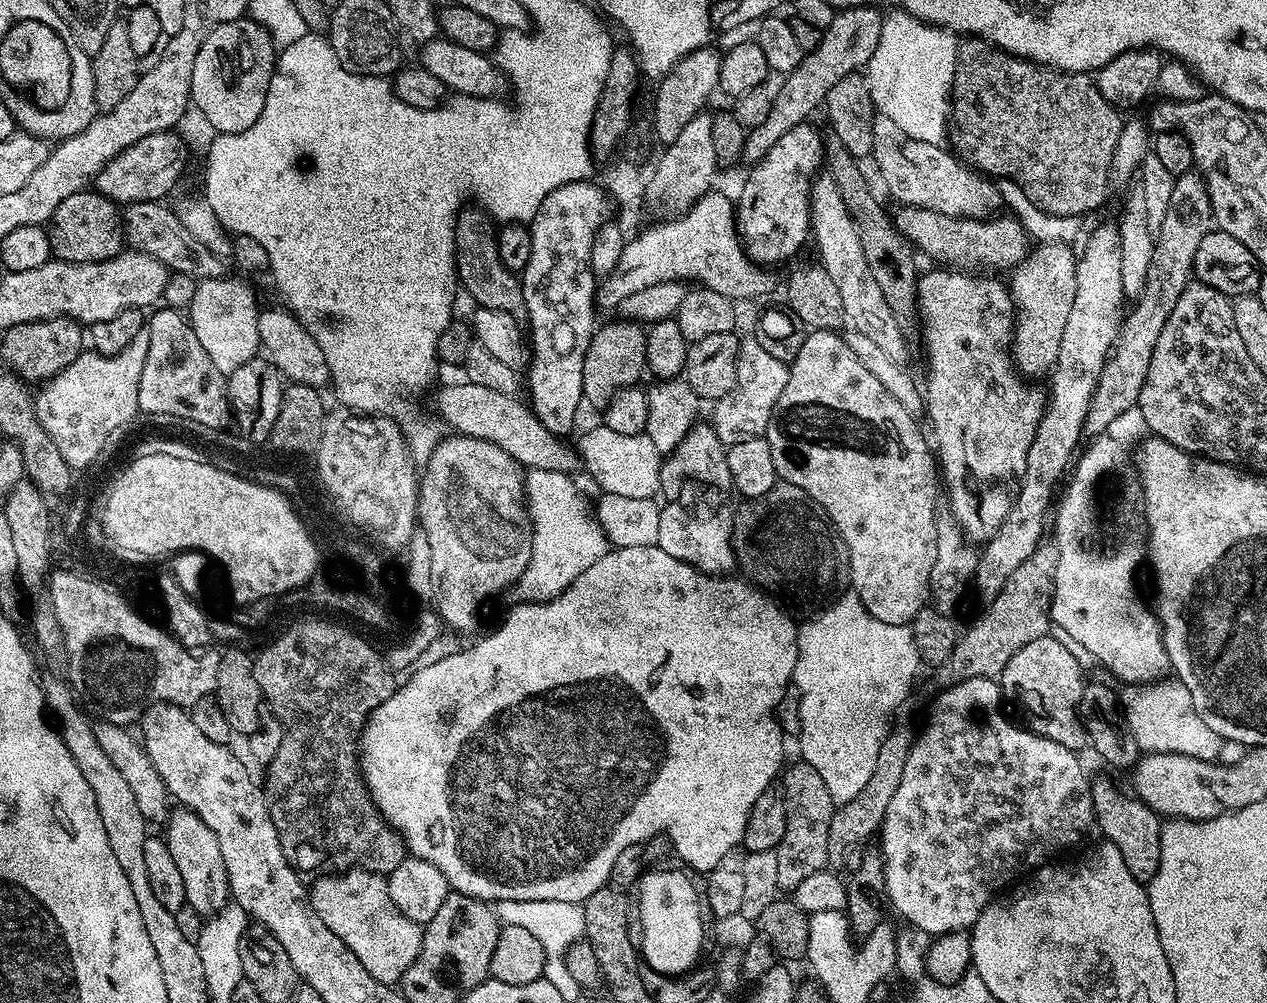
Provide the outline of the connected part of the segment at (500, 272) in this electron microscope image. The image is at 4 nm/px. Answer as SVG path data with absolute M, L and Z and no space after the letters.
M468 206L456 218L456 275L461 289L472 295L473 305L502 310L518 321L527 321L524 285L517 273L510 271L498 254L497 225L479 206Z

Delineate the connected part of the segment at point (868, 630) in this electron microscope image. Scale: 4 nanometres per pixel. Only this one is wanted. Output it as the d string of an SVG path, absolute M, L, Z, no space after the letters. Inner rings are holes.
M856 602L853 603L852 612L838 613L833 620L825 622L824 629L820 629L816 624L801 623L796 634L796 645L798 646L798 658L792 671L792 684L794 688L800 691L799 755L810 766L814 766L814 770L818 770L818 775L822 777L822 782L826 782L826 790L830 790L830 798L833 805L849 804L866 786L868 779L873 776L874 765L876 765L878 759L878 749L882 747L882 742L888 737L890 721L893 719L894 713L899 709L900 705L909 699L908 691L911 690L912 683L916 680L916 671L922 668L922 661L916 649L914 638L912 637L912 629L903 624L878 622L878 618L874 618L861 604Z

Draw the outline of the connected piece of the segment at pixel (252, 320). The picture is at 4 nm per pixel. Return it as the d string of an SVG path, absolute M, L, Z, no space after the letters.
M220 277L214 280L202 280L197 283L194 302L186 310L187 319L192 325L198 342L210 354L214 366L225 374L246 366L246 362L257 359L261 351L259 318L261 305L256 305L256 292L240 280L228 280Z

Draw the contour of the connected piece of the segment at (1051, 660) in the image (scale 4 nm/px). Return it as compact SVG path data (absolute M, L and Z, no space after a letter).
M1051 634L1034 638L1034 642L1022 646L1022 650L1006 662L998 683L1003 699L1016 703L1017 710L1024 715L1023 723L1031 731L1058 742L1058 746L1066 746L1071 752L1079 753L1080 747L1086 744L1084 721L1080 718L1080 699L1086 677L1075 654L1068 644L1058 642Z

